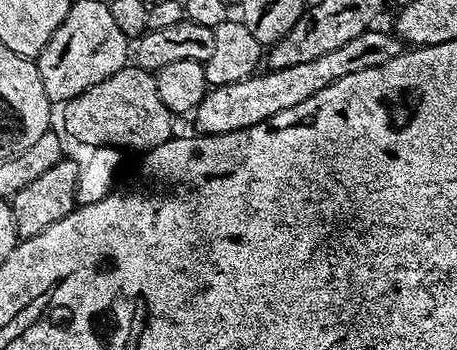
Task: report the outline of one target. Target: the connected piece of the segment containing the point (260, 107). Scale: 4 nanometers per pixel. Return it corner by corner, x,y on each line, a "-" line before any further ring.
373,27
350,39
350,43
342,43
342,47
321,55
319,59
309,59
307,63
297,63
294,67
260,71
238,83
209,88
194,114
196,125
200,128
197,130
201,134
211,135
249,129
278,115
278,111
286,111
286,107
298,107
298,103
310,99
310,95
318,95
322,87
330,87
330,83
342,79
342,75
354,75
354,71
366,71
366,67
390,63
390,59
405,52
405,49
405,42
395,32
383,33
380,27

